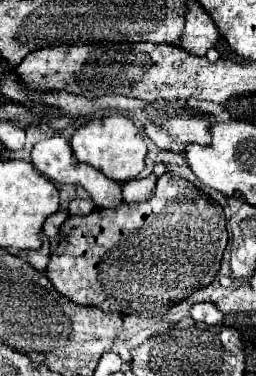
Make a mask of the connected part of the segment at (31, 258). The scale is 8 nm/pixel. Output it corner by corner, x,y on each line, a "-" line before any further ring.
40,232
40,240
42,240
42,246
38,250
32,250
32,252
24,250
18,256
22,260
26,260
30,266
34,266
36,270
46,270
46,266
50,262
50,242
48,242
48,238
42,232

